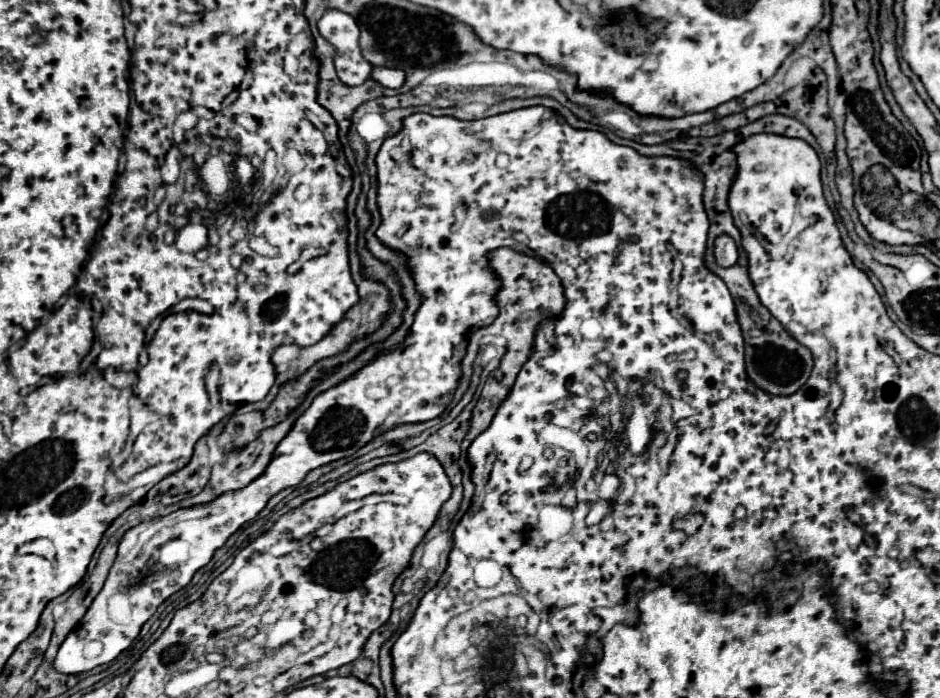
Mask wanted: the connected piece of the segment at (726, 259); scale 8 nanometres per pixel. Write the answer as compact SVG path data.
M720 235L716 237L714 241L714 257L716 257L716 263L720 267L732 267L738 259L738 249L736 249L736 243L730 235Z

